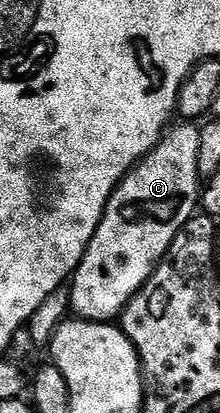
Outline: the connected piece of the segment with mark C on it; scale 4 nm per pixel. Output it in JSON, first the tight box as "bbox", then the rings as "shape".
{"bbox":[71,124,203,323],"shape":[[[193,124],[181,125],[185,126],[174,125],[166,129],[151,153],[145,155],[126,174],[111,196],[103,220],[71,279],[71,310],[78,319],[112,323],[125,305],[143,289],[145,281],[153,275],[161,257],[167,252],[167,248],[171,248],[171,240],[175,240],[180,230],[198,213],[203,189],[203,179],[199,172],[201,131]]]}

